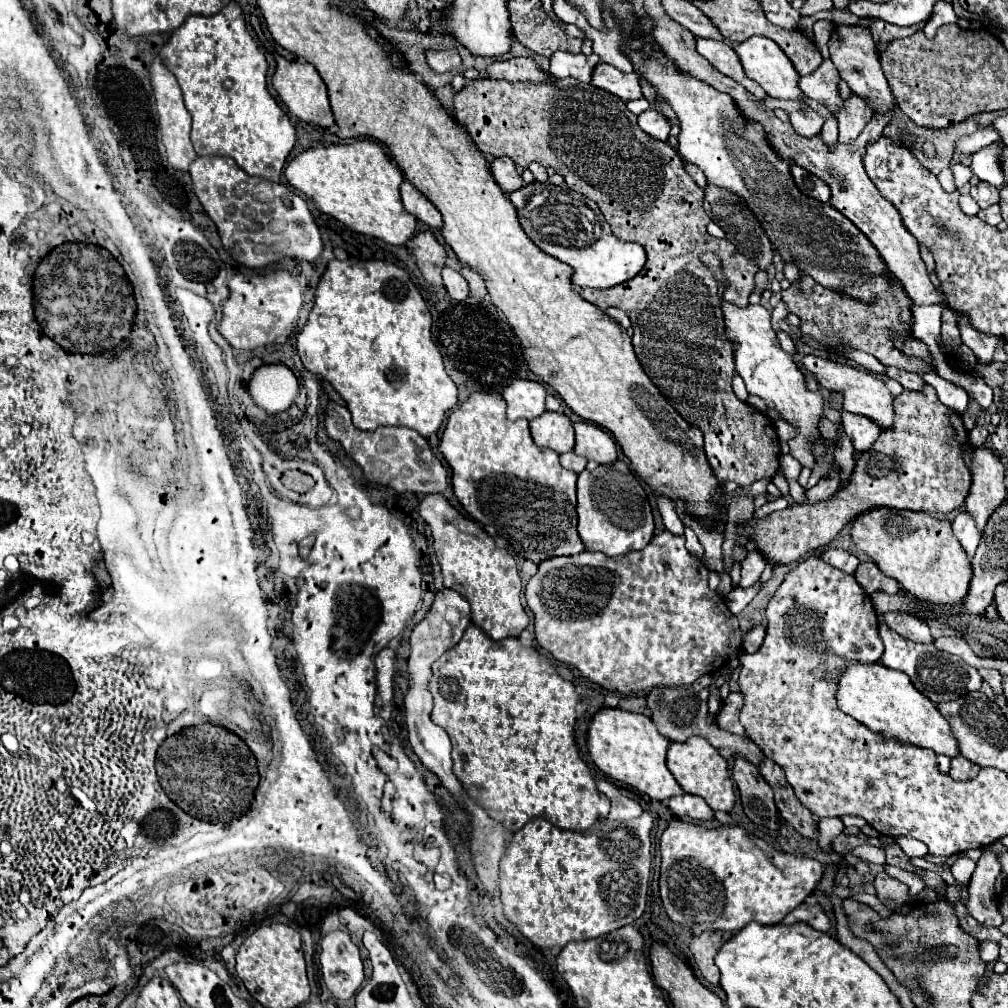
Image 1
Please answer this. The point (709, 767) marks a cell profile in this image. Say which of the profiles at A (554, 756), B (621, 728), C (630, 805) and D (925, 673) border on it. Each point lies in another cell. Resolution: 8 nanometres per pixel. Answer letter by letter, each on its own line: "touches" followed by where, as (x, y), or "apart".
A: apart
B: touches (670, 770)
C: apart
D: apart

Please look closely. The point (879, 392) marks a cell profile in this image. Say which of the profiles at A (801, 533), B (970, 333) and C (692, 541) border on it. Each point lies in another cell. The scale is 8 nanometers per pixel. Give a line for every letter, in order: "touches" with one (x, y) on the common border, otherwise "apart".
A: touches (893, 416)
B: apart
C: apart

